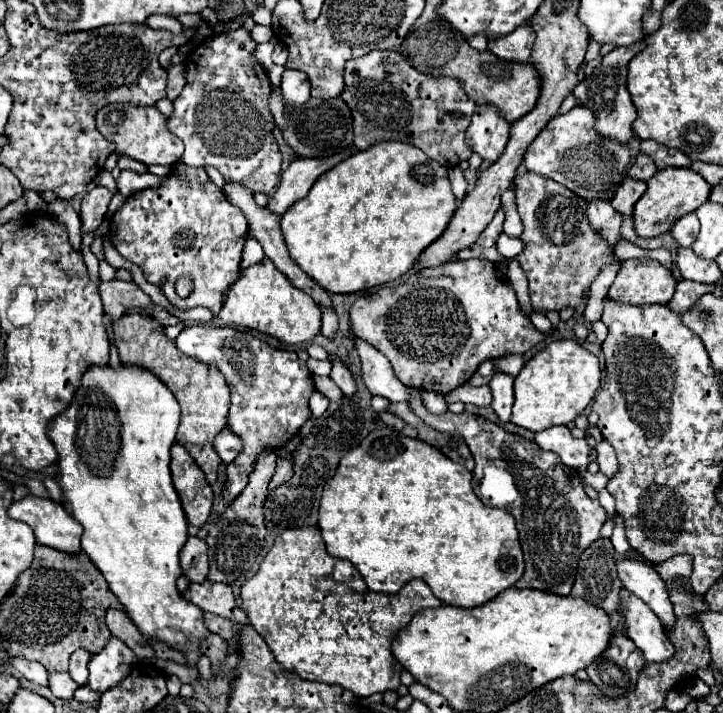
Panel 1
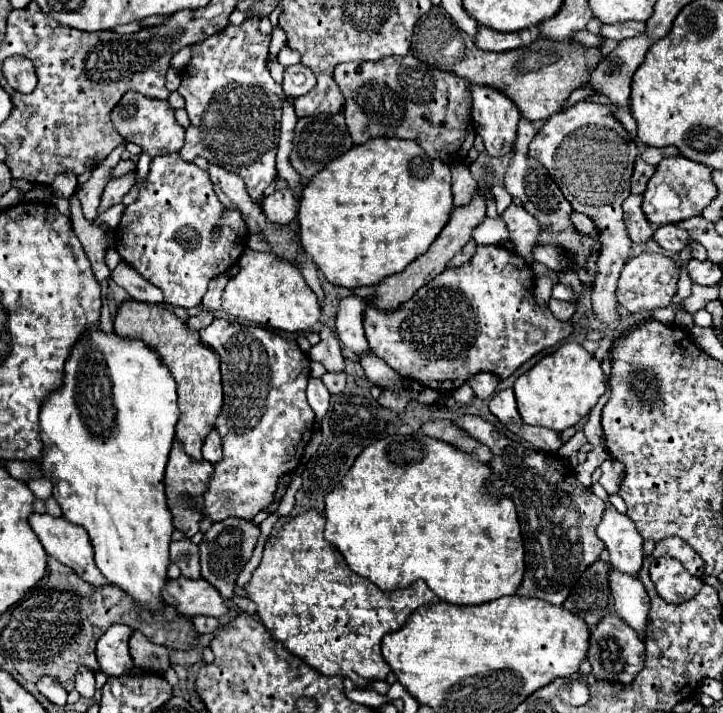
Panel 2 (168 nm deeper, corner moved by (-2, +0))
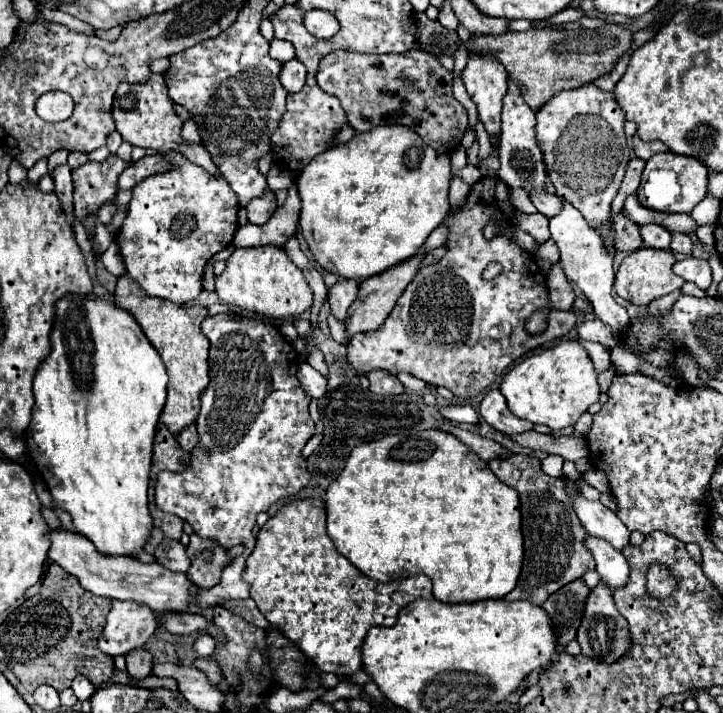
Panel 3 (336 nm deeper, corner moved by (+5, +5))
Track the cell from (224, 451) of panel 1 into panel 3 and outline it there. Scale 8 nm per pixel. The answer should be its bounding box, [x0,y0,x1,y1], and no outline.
[177,424,199,446]

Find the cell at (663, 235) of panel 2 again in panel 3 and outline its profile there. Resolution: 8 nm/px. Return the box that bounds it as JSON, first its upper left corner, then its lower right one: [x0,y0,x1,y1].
[639,224,671,248]

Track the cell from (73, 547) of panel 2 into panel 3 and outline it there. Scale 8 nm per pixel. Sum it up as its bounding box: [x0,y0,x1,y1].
[49,530,191,612]

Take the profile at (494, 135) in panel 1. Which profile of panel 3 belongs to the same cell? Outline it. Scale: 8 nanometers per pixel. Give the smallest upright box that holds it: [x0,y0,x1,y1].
[461,54,509,134]

